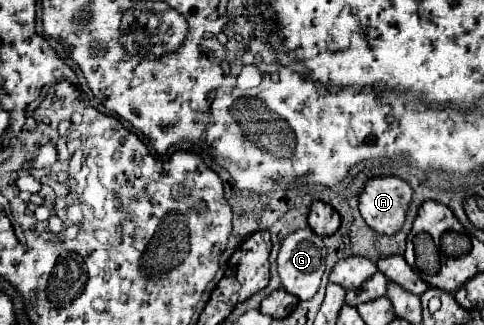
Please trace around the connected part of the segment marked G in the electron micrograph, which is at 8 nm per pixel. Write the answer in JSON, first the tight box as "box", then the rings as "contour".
{"box":[278,227,326,301],"contour":[[[310,227],[290,233],[282,241],[278,251],[278,273],[282,279],[282,287],[288,293],[300,297],[300,301],[310,299],[320,287],[320,279],[324,273],[324,257],[326,257],[326,247],[322,243],[322,235],[314,233]]]}

